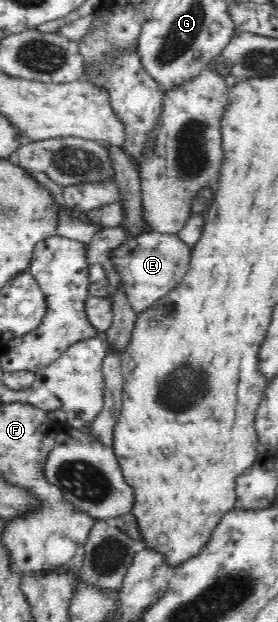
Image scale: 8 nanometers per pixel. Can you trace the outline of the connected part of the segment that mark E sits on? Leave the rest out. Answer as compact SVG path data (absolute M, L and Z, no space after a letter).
M148 230L141 236L127 237L110 253L112 266L120 274L129 304L139 314L179 286L190 266L192 248L175 234L158 234Z

